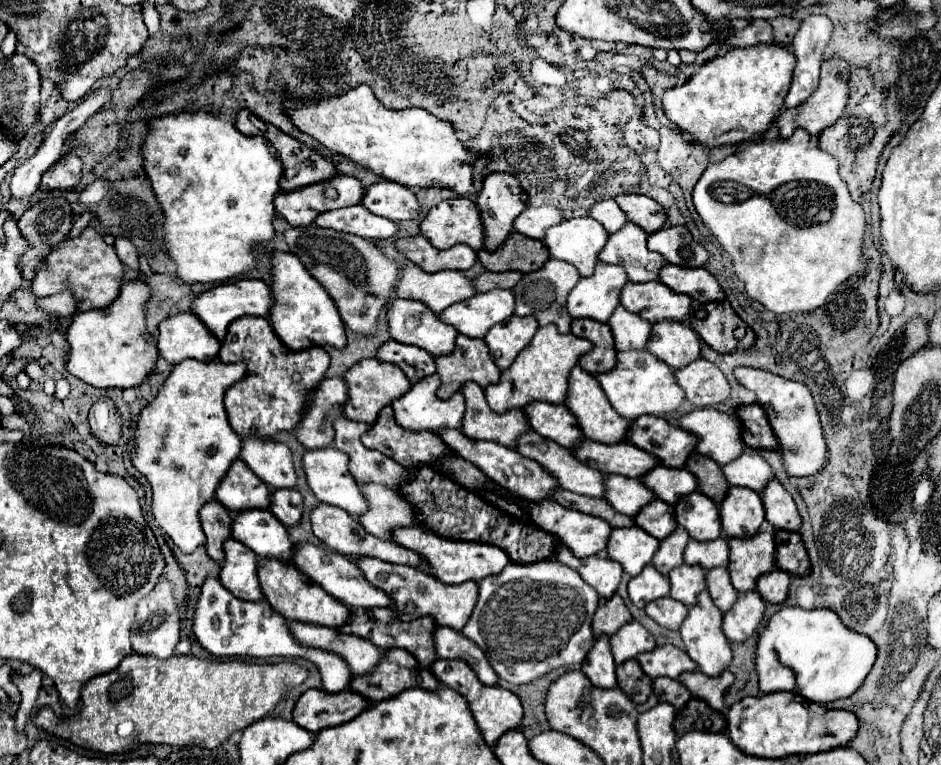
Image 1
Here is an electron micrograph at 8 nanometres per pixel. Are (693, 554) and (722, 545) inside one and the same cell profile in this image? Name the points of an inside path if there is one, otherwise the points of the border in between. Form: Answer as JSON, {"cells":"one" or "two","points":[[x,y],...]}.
{"cells":"one","points":[[700,554]]}

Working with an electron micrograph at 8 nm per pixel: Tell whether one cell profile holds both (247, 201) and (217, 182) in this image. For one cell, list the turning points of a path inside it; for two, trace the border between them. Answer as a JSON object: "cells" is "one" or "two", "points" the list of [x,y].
{"cells":"one","points":[[233,189]]}

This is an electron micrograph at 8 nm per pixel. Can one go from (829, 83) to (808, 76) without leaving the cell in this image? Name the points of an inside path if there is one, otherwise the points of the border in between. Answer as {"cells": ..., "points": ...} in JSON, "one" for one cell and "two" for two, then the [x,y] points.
{"cells":"two","points":[[783,109],[796,108],[796,106],[803,104],[812,96],[819,84],[821,65],[824,58]]}

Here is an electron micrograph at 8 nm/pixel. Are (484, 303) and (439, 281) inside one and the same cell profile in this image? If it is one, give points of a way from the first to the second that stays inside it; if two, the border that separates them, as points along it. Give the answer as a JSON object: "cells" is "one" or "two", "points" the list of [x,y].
{"cells":"two","points":[[439,315],[445,312],[446,308],[449,308],[452,304],[472,299],[479,293]]}

